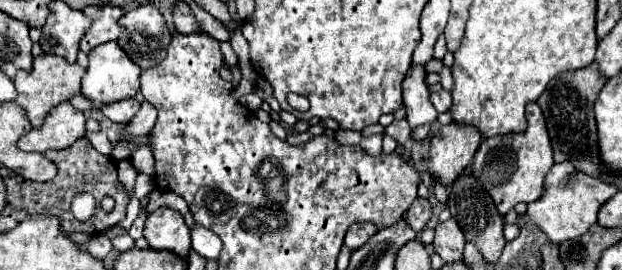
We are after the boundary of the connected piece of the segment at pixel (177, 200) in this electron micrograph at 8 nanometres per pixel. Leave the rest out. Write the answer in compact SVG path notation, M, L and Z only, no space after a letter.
M154 189L149 193L147 212L151 213L161 207L170 207L177 210L183 216L189 229L194 226L195 222L188 204L180 195L170 191Z

